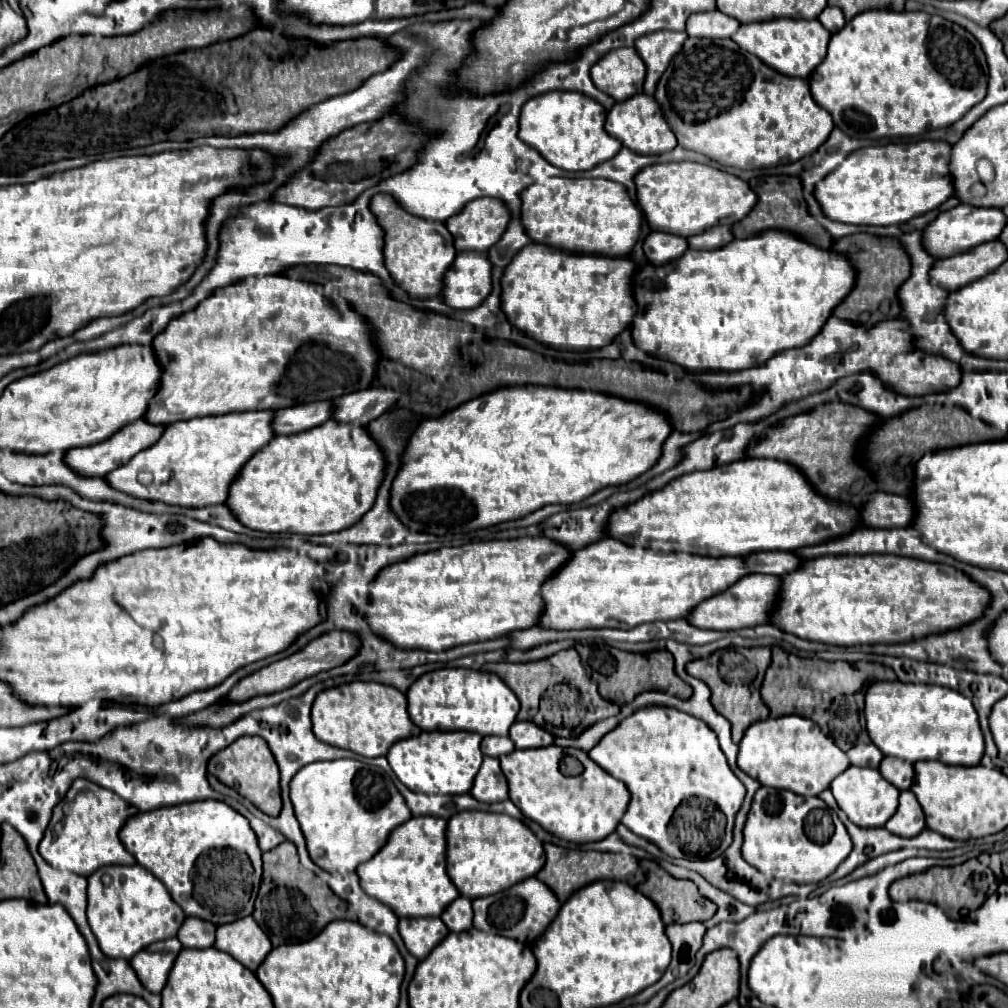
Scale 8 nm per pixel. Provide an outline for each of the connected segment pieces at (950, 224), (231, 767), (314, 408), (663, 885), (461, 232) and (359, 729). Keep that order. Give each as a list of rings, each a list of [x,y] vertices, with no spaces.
[[[963,203],[963,205],[949,209],[949,211],[939,213],[937,219],[931,221],[923,229],[923,247],[927,253],[931,253],[931,257],[945,259],[945,257],[951,257],[955,253],[977,247],[981,243],[997,239],[1001,229],[1003,229],[1003,221],[1005,221],[1005,217],[1003,217],[1001,209],[975,209],[975,207]]]
[[[241,737],[223,751],[215,753],[209,763],[207,771],[217,777],[223,785],[235,787],[245,799],[249,799],[257,809],[275,817],[281,811],[281,793],[279,793],[279,769],[277,763],[267,749],[267,743],[261,737]]]
[[[317,401],[309,405],[295,405],[291,409],[279,409],[273,413],[271,429],[273,435],[295,435],[301,431],[307,431],[311,427],[317,427],[331,417],[331,403]]]
[[[669,873],[651,881],[651,901],[659,907],[665,925],[707,921],[715,913],[715,905],[699,895],[693,881],[675,879]]]
[[[475,199],[467,203],[457,215],[445,221],[453,237],[457,253],[465,251],[487,251],[499,241],[503,229],[507,227],[509,211],[499,199]]]
[[[353,681],[341,687],[321,691],[313,703],[311,719],[313,733],[319,741],[341,749],[349,749],[363,757],[387,755],[393,743],[417,735],[421,731],[407,713],[405,693],[383,683]]]

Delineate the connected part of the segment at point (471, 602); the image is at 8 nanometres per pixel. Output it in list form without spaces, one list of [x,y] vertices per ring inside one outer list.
[[[521,537],[509,541],[467,543],[463,547],[443,547],[429,553],[417,553],[405,561],[397,561],[379,571],[371,581],[369,607],[363,615],[365,623],[377,637],[397,649],[447,651],[457,645],[487,641],[483,637],[503,637],[515,629],[527,629],[539,621],[539,585],[547,573],[553,573],[567,561],[569,551],[545,537]]]

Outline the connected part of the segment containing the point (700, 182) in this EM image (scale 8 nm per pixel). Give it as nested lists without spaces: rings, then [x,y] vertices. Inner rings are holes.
[[[703,163],[651,165],[635,175],[635,193],[651,231],[665,231],[679,237],[691,237],[691,233],[701,233],[703,229],[709,229],[711,225],[717,225],[717,223],[741,221],[751,211],[751,205],[755,205],[755,193],[749,189],[745,181]]]

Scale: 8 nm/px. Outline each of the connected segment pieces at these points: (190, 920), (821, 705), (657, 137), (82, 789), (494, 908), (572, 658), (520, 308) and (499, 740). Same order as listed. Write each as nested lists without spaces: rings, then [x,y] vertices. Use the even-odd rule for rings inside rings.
[[[187,917],[177,933],[177,939],[181,941],[183,947],[193,947],[193,949],[213,947],[215,925],[197,917]]]
[[[773,647],[773,661],[767,669],[761,697],[771,709],[771,717],[781,715],[803,715],[829,735],[843,751],[859,743],[869,743],[863,715],[865,691],[875,681],[895,681],[895,671],[879,663],[845,663],[845,661],[819,661],[819,659],[801,659],[797,655],[785,653],[781,647]]]
[[[637,93],[621,103],[615,103],[613,109],[607,113],[605,129],[611,137],[621,141],[623,147],[627,147],[639,155],[665,153],[665,151],[675,149],[675,145],[677,145],[677,139],[675,139],[673,131],[669,129],[665,117],[663,117],[663,111],[659,109],[659,103],[655,101],[655,97],[645,95],[645,93]]]
[[[75,779],[65,799],[53,809],[49,829],[39,843],[39,853],[51,867],[73,871],[83,877],[89,877],[105,865],[135,865],[135,857],[127,853],[119,841],[119,829],[135,813],[135,807],[121,801],[109,789],[87,779]]]
[[[531,877],[521,883],[515,883],[513,887],[505,889],[503,893],[475,899],[473,901],[473,913],[475,913],[473,927],[483,933],[501,935],[501,937],[521,941],[523,945],[531,945],[531,941],[535,941],[535,937],[539,937],[539,933],[543,933],[545,925],[551,923],[551,919],[555,917],[559,907],[561,905],[559,905],[557,897],[551,893],[551,889],[547,889],[547,885],[543,885],[539,879]]]
[[[575,649],[561,651],[541,661],[527,663],[493,662],[481,668],[484,672],[497,674],[521,701],[519,721],[533,721],[535,725],[549,731],[553,737],[577,737],[587,727],[607,717],[619,715],[619,707],[611,701],[603,701],[597,693],[595,681],[589,679],[581,657]],[[561,703],[567,703],[561,711]]]
[[[529,243],[505,267],[501,277],[501,311],[527,337],[559,349],[599,349],[631,325],[635,301],[627,293],[627,273],[635,269],[629,257],[571,257]]]
[[[483,737],[481,749],[483,749],[483,755],[499,759],[503,755],[513,753],[515,745],[513,745],[513,741],[509,737]]]

